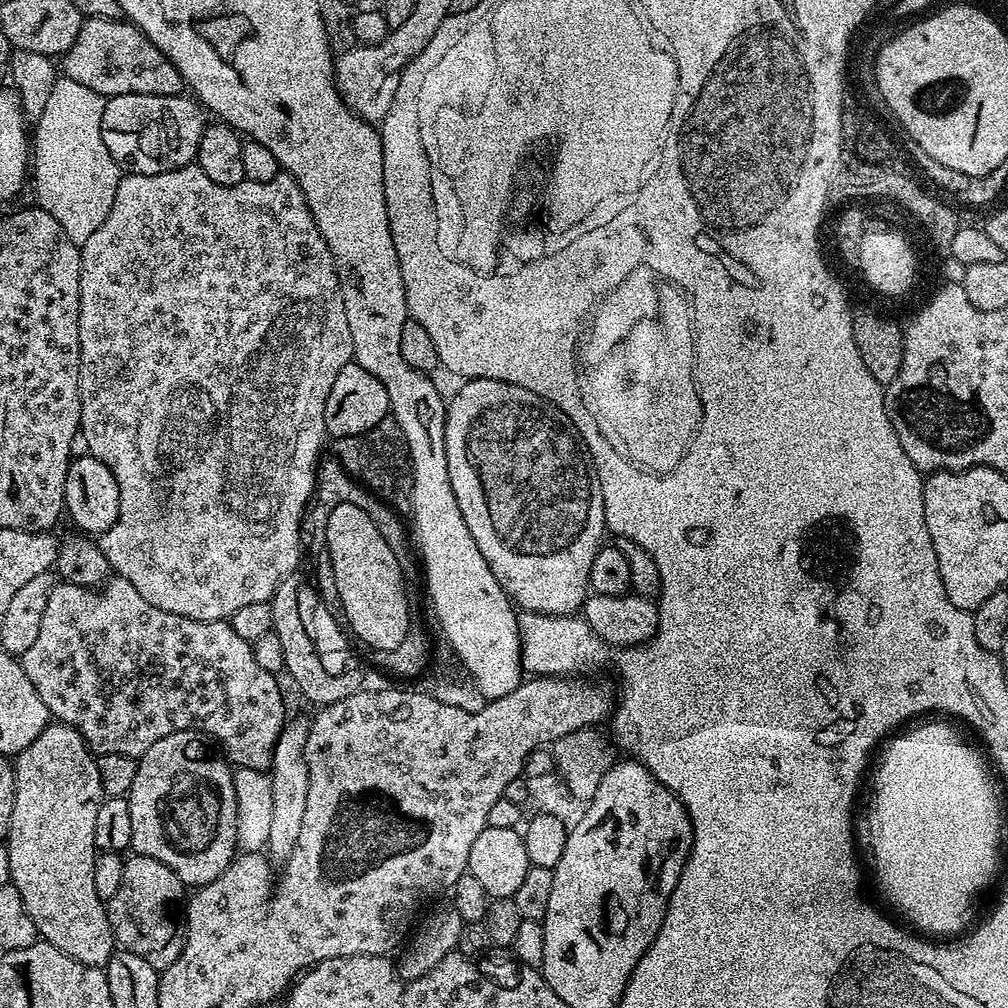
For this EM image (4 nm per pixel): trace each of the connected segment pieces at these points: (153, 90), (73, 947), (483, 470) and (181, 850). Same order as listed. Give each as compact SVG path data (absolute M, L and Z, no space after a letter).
M124 18L85 19L70 50L59 57L58 68L63 79L82 82L82 86L90 86L90 90L105 98L122 94L179 96L186 88L182 74L178 74L170 58L166 58L140 28Z
M49 723L47 728L15 757L16 789L14 814L6 837L10 882L22 894L26 914L34 922L39 939L53 944L62 954L70 954L86 966L104 968L117 947L108 921L105 901L94 890L94 862L98 855L94 842L94 821L100 801L105 799L98 778L96 756L88 743L68 724Z
M490 378L465 379L461 384L464 385L453 394L452 400L450 396L446 404L444 441L446 466L450 470L450 486L454 490L454 498L458 498L458 510L462 510L462 518L466 518L466 530L474 534L478 542L478 550L482 550L482 558L486 558L486 566L490 566L494 578L498 578L498 586L502 586L502 590L517 609L525 612L541 612L544 616L570 616L579 613L590 595L588 587L590 562L594 562L594 554L598 554L605 539L603 536L606 536L602 490L596 480L596 469L592 466L588 449L576 433L570 418L566 418L566 414L562 414L558 406L546 402L546 398L538 398L538 394L530 390L522 390L522 386L514 386L510 382L498 382Z
M175 732L158 738L158 742L139 757L134 784L126 797L130 806L131 851L138 856L158 858L158 862L170 866L186 886L209 884L226 871L238 852L234 772L229 761L219 751L212 752L211 747L203 732Z

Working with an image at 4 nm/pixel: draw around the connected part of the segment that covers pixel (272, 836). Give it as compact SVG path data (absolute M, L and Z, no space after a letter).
M304 718L287 719L272 750L270 782L272 788L272 815L268 835L267 853L277 862L287 860L296 845L306 810L306 795L309 790L309 766L305 758L306 738L309 737L311 721Z

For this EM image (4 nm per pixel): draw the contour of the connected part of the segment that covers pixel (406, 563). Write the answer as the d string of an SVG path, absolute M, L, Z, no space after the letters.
M335 458L321 459L316 466L316 487L314 495L305 511L302 521L302 532L308 537L311 532L324 532L326 530L326 522L330 518L330 510L334 510L334 506L339 504L353 504L359 506L360 509L366 510L366 514L370 514L370 518L374 522L374 526L378 526L382 538L386 538L386 546L390 546L390 550L394 550L394 558L398 558L398 566L402 566L405 581L412 582L415 576L418 576L418 564L414 556L413 549L410 547L410 532L399 515L393 512L383 500L372 495L363 484L357 484L352 479L352 475L340 465L340 461Z

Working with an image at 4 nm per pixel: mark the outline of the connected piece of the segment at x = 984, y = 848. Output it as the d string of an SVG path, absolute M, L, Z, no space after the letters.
M920 724L917 728L911 728L904 730L909 730L909 732L901 731L899 734L893 735L883 745L883 748L885 747L884 753L881 754L880 761L876 764L876 769L874 769L875 764L871 769L871 772L873 771L872 777L870 777L870 772L866 780L868 793L865 796L863 793L862 803L854 816L854 836L858 841L859 847L860 844L864 847L864 852L868 855L869 862L872 863L872 868L876 871L876 880L880 883L881 890L892 899L893 906L910 923L917 924L917 926L912 926L915 926L924 934L932 934L928 932L960 932L964 928L964 923L968 920L968 911L971 910L972 903L976 900L976 895L995 878L996 871L1000 868L1000 800L996 797L996 788L992 785L992 776L988 773L988 768L984 765L983 758L950 725Z

